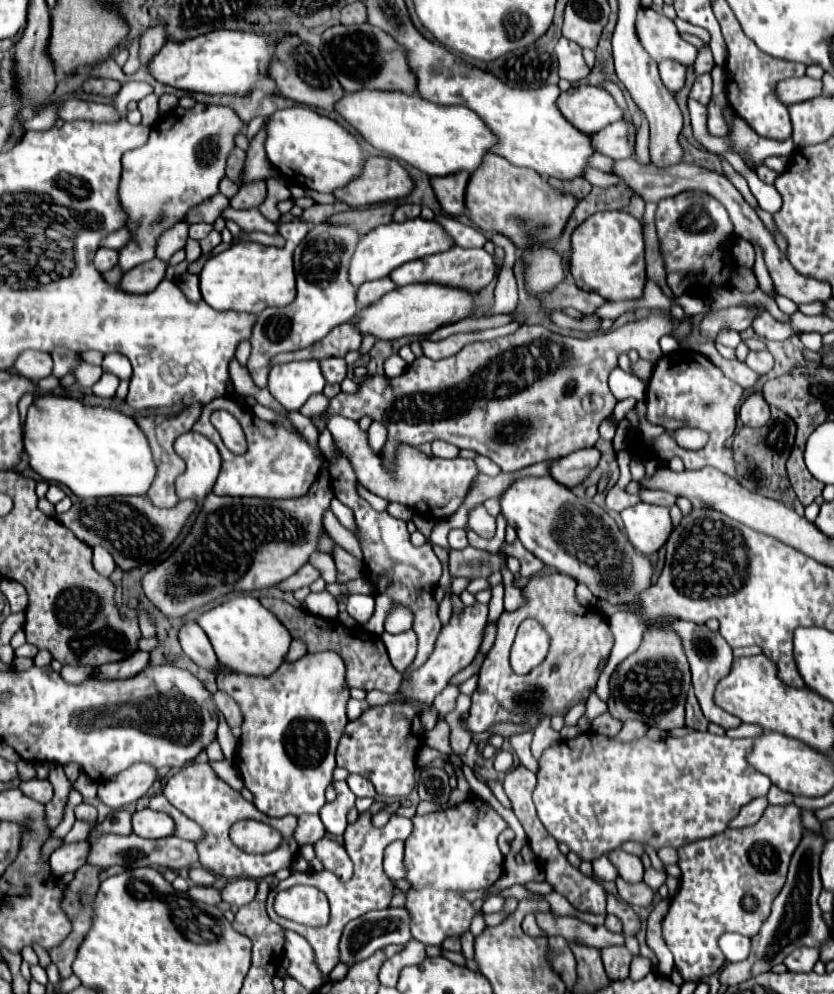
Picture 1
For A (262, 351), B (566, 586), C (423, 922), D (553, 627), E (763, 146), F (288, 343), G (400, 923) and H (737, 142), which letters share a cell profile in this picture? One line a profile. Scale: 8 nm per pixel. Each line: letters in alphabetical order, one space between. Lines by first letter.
A F
B D
C
E H
G

